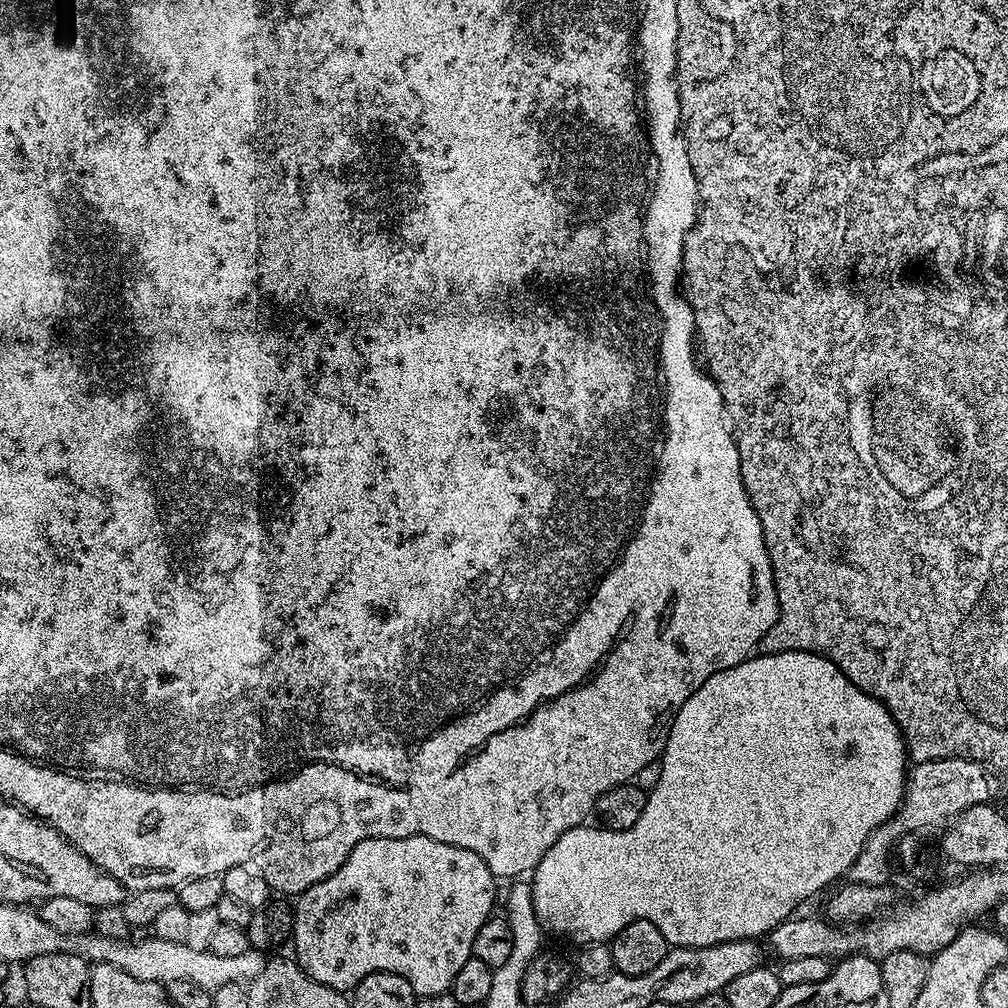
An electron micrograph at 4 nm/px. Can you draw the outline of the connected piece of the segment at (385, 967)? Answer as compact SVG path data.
M429 836L363 840L358 842L358 846L354 846L354 850L350 850L346 862L342 862L342 866L338 866L338 870L334 874L330 874L330 878L326 878L314 886L310 886L305 892L299 893L297 900L300 901L295 901L292 914L294 926L290 944L291 947L296 947L294 959L307 976L314 978L314 982L322 982L343 993L355 988L358 982L362 982L362 978L366 978L370 974L389 972L406 978L406 982L410 982L410 986L416 991L417 997L442 994L451 989L458 969L472 956L474 938L478 934L478 930L482 930L482 922L486 922L488 917L493 915L495 908L492 907L495 904L497 907L496 884L498 884L498 880L492 875L490 866L486 866L486 862L482 862L482 858L478 858L478 854L474 850L466 850L462 846L450 846L446 842L438 842Z

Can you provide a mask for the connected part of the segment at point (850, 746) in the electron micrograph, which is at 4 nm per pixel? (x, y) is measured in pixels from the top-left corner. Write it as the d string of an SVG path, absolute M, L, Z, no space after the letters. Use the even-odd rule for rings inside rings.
M815 652L756 654L744 660L738 666L716 672L710 678L706 678L706 682L702 682L702 686L698 686L698 690L694 690L694 694L690 694L690 698L686 698L686 702L682 702L682 706L670 726L670 734L666 738L664 755L660 757L659 762L661 764L661 774L659 775L658 784L647 791L646 810L642 810L642 818L638 818L638 822L634 822L634 826L630 826L630 830L610 830L599 826L571 828L566 830L566 834L562 834L562 838L558 838L558 842L554 842L554 846L550 846L550 850L546 850L546 854L542 854L538 866L531 873L530 883L532 885L532 897L534 898L534 914L545 933L553 932L556 936L565 936L566 939L573 940L573 945L576 946L602 944L611 942L623 928L630 926L630 922L645 920L646 922L654 922L654 926L658 926L658 930L662 930L668 945L677 948L701 948L702 946L714 946L722 942L756 940L757 938L767 937L768 933L774 931L782 921L789 919L797 911L795 908L803 900L818 895L823 888L829 887L828 889L831 889L833 887L831 884L839 876L841 878L847 877L850 866L854 866L858 854L862 854L870 834L878 826L882 826L888 820L888 817L904 803L904 782L910 771L908 749L904 747L903 735L887 706L880 700L875 700L870 694L866 694L858 686L854 686L854 682L850 682L850 678L846 678L846 674L842 674L842 670L838 670L838 666L833 660L828 660L824 656L817 656Z

